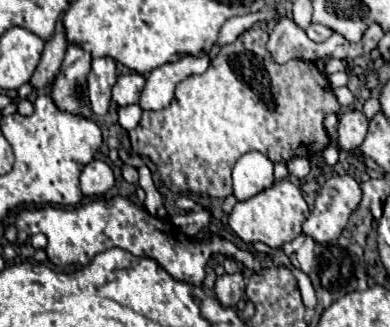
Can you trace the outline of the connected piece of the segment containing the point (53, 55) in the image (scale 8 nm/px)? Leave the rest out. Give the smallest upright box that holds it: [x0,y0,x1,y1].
[31,22,67,90]

